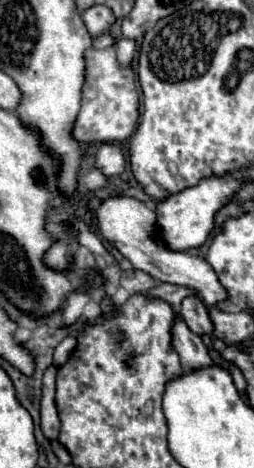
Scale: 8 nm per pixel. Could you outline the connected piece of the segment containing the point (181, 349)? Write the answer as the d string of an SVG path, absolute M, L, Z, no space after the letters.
M180 317L172 327L172 345L180 355L180 363L184 371L196 371L196 367L212 367L212 365L224 367L210 357L204 341L198 335L194 335Z

